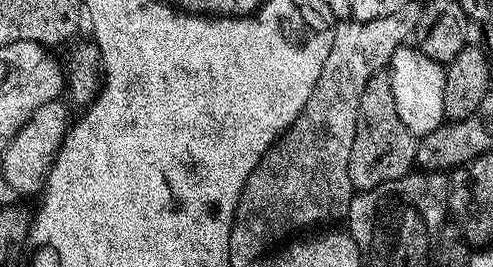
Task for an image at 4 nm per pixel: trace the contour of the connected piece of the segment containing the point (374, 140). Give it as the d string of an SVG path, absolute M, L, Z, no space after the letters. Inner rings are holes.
M381 72L370 76L366 88L362 88L362 96L358 100L358 124L354 132L354 148L350 148L350 180L357 191L378 188L378 184L386 184L390 180L398 180L413 169L416 160L417 139L402 124L398 116L398 107L394 105L394 88L390 88L390 76Z

